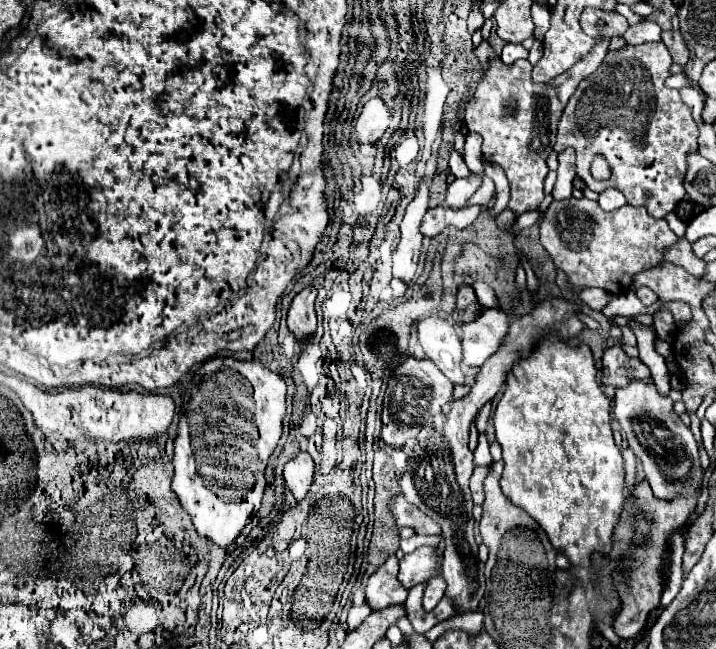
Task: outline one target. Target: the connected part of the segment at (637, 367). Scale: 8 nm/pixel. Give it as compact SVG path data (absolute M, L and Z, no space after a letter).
M614 343L604 351L602 357L602 385L620 387L630 381L628 377L652 382L648 367L639 358L628 357L622 349L622 343Z

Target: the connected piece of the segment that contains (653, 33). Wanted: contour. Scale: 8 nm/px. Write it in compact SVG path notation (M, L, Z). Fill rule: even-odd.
M644 21L640 25L628 27L628 31L622 37L630 45L640 45L640 43L648 43L648 41L660 41L660 27L656 23Z

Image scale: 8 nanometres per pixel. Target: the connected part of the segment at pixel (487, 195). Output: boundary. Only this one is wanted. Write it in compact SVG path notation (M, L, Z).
M484 177L482 187L468 199L466 207L472 207L472 205L488 205L488 201L492 199L492 195L494 195L494 181L490 177Z

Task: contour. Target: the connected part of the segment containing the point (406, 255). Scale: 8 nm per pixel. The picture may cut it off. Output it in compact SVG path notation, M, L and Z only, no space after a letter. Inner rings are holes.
M438 135L438 139L432 145L432 157L426 163L426 179L420 183L420 191L416 193L414 201L406 207L406 215L402 219L400 231L400 243L394 251L394 277L402 279L406 285L414 279L416 275L416 263L418 263L418 255L420 255L420 245L422 245L422 233L420 233L420 221L428 209L428 183L436 171L436 155L438 155L438 147L440 147L442 137Z

